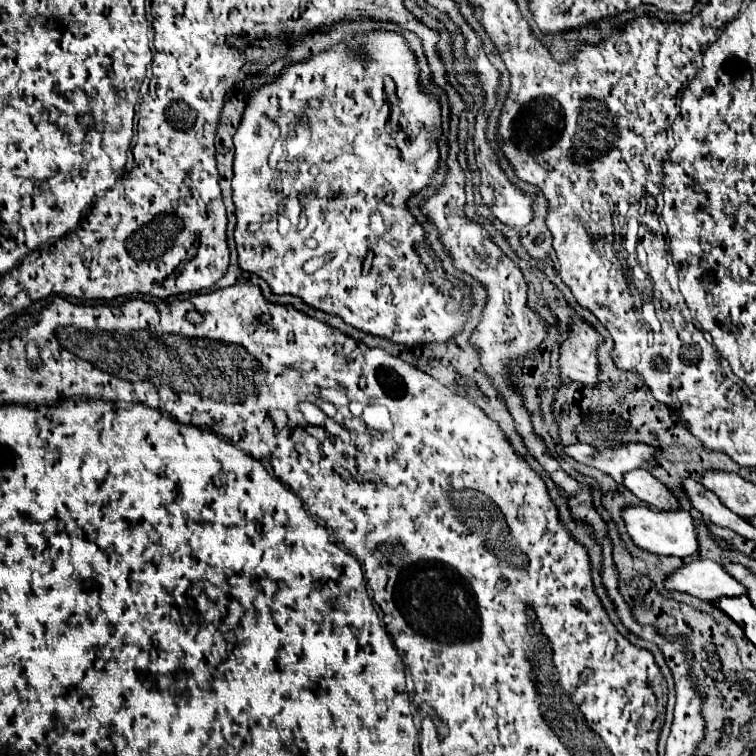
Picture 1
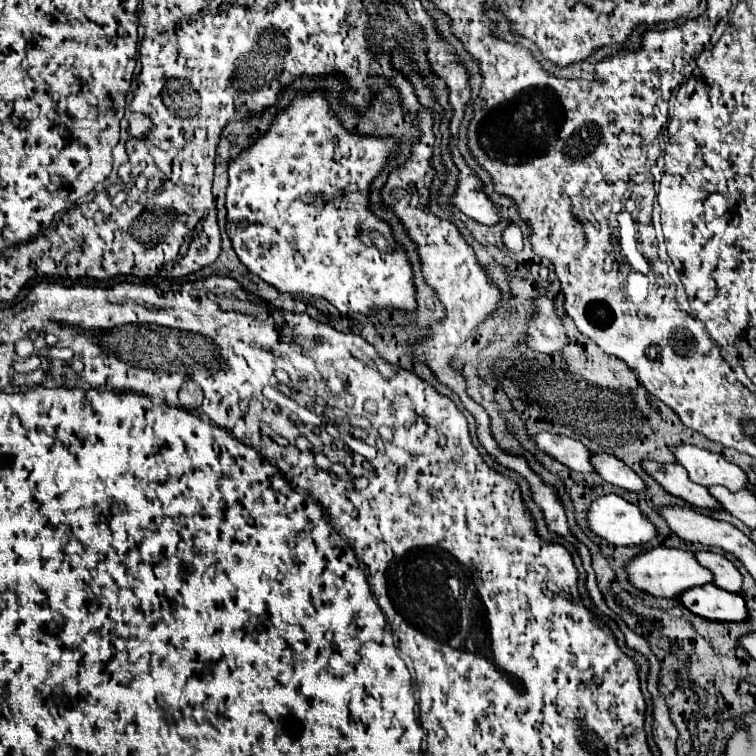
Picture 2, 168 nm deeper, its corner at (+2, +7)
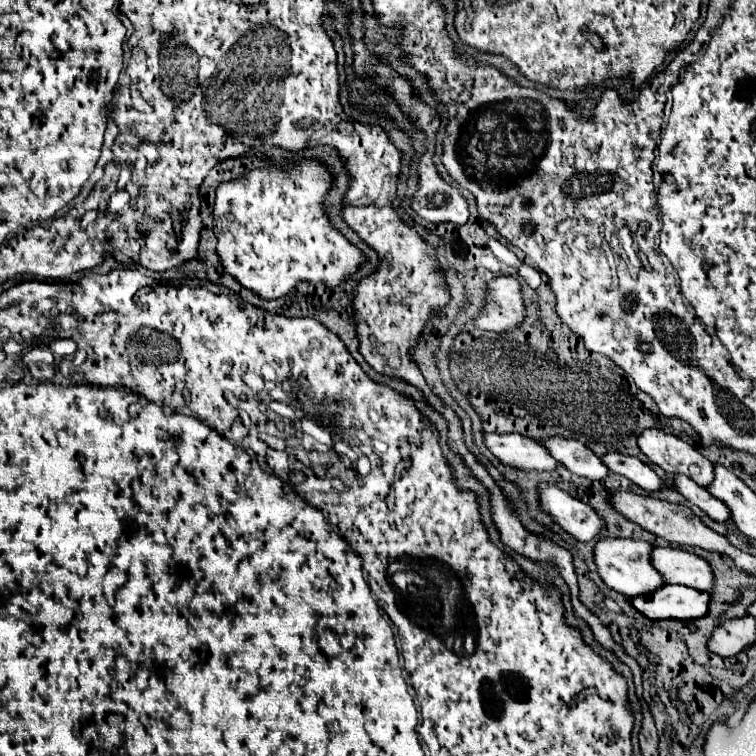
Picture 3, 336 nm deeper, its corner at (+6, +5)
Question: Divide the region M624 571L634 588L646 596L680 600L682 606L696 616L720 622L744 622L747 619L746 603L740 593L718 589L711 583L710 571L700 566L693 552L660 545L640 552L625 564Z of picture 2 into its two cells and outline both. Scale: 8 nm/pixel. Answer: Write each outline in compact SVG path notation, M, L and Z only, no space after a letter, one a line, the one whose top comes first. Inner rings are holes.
M663 545L640 552L623 567L634 588L645 592L646 596L656 598L676 599L683 590L688 590L693 586L702 586L713 580L710 571L698 564L693 552Z
M714 583L683 590L677 600L689 612L706 620L744 622L747 619L746 603L740 593L718 589Z

